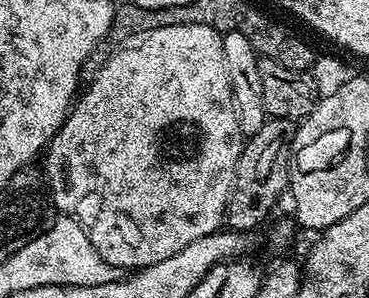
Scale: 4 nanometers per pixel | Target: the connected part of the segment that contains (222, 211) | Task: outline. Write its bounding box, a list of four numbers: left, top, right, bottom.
[44,23,244,271]

